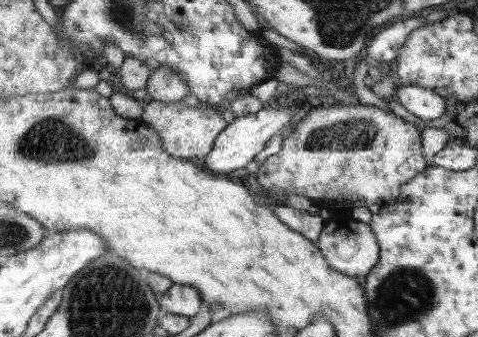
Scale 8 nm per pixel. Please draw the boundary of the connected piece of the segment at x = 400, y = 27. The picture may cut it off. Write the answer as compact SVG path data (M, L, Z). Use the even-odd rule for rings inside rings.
M416 17L416 19L408 18L396 21L390 27L373 36L365 53L384 65L394 61L400 55L400 50L408 41L410 34L430 20L424 19L424 17Z

